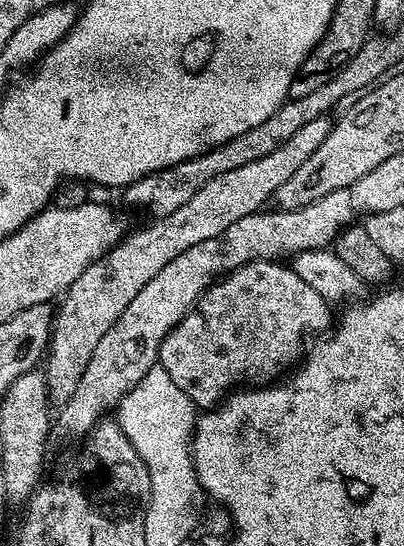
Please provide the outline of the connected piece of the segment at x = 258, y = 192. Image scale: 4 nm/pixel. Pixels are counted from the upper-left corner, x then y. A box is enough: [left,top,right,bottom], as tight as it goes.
[43,115,332,402]

